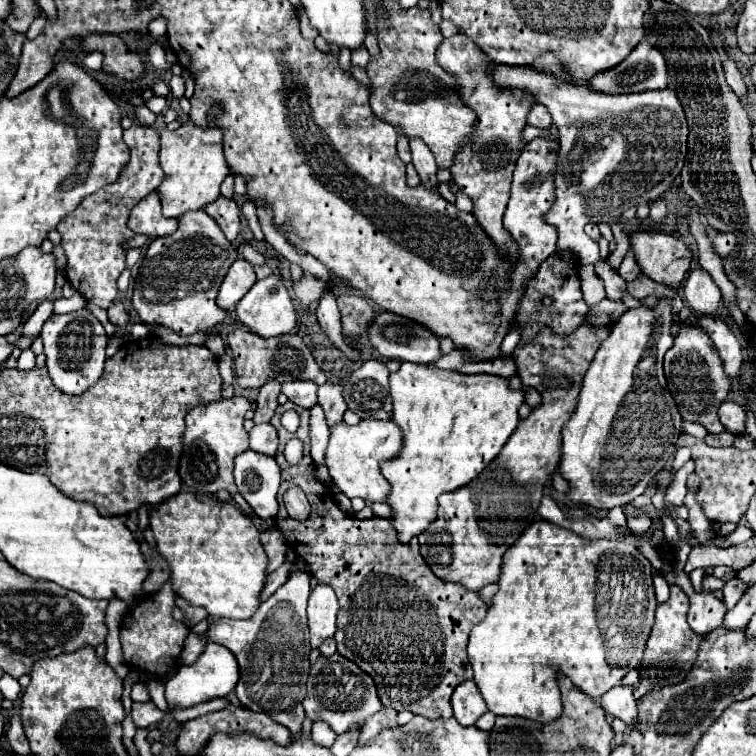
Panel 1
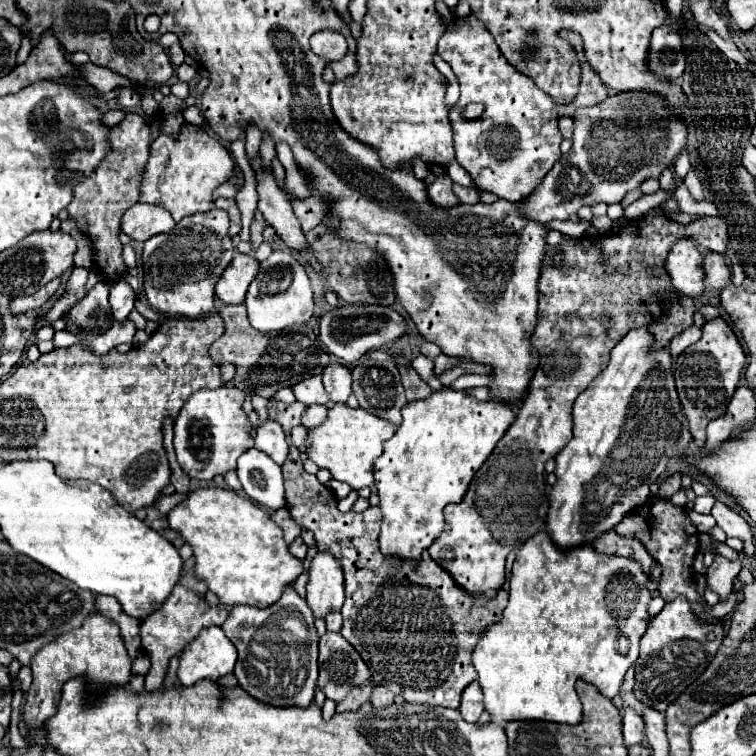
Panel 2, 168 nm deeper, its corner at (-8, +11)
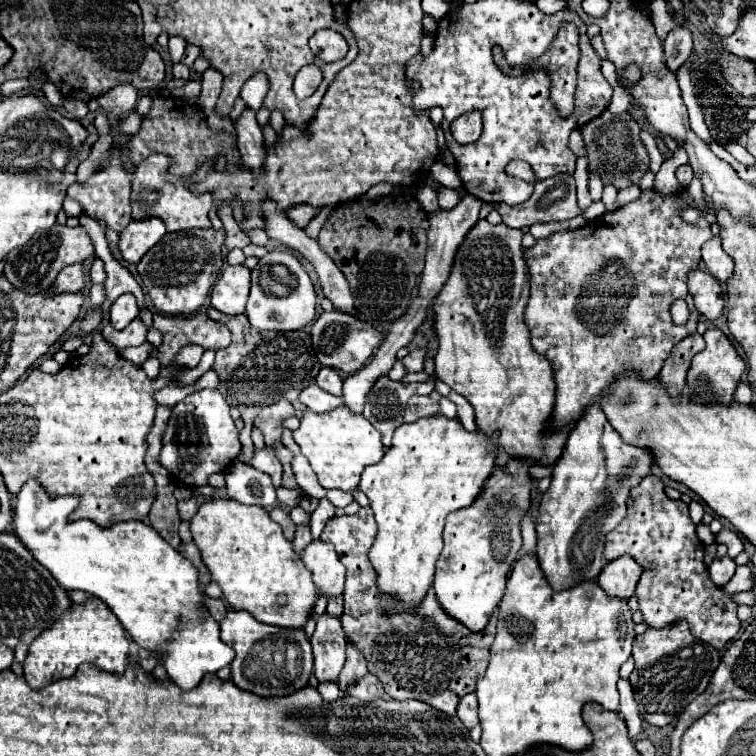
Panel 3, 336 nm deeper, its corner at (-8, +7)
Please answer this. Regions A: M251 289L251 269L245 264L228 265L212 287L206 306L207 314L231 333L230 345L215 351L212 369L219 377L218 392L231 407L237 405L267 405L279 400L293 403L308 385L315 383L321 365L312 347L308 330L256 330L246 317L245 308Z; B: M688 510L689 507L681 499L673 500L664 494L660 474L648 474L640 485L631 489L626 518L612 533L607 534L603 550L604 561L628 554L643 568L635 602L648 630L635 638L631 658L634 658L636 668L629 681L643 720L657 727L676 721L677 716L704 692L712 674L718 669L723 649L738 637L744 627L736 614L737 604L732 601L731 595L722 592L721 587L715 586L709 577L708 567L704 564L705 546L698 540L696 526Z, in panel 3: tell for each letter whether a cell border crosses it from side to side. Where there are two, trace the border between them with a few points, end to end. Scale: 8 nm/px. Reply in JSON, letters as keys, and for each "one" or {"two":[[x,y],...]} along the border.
{"A":{"two":[[208,305],[225,313],[244,313]]},"B":{"two":[[648,627],[661,627],[682,618],[696,637],[721,652]]}}

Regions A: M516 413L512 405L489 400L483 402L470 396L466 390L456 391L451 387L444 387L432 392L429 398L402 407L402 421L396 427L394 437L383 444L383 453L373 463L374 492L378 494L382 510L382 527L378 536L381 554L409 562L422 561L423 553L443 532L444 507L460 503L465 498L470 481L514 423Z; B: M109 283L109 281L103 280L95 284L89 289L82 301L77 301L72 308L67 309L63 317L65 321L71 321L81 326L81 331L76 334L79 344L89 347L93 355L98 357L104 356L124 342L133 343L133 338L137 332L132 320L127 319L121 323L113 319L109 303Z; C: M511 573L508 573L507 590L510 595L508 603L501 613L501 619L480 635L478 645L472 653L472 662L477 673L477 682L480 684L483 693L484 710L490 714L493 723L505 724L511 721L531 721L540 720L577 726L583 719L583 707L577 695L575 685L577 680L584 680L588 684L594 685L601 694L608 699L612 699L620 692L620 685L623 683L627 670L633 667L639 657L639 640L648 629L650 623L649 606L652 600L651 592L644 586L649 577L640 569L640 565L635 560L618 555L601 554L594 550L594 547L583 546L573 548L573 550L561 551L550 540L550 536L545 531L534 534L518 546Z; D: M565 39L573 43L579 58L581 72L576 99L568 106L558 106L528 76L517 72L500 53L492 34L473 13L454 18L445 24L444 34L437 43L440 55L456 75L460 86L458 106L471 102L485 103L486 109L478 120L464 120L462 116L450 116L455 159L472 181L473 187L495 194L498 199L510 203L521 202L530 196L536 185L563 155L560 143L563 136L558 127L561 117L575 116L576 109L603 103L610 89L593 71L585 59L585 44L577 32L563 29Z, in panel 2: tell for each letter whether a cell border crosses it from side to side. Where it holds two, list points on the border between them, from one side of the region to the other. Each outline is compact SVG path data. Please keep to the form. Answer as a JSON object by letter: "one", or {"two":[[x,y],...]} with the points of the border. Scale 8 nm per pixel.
{"A":"one","B":"one","C":"one","D":"one"}

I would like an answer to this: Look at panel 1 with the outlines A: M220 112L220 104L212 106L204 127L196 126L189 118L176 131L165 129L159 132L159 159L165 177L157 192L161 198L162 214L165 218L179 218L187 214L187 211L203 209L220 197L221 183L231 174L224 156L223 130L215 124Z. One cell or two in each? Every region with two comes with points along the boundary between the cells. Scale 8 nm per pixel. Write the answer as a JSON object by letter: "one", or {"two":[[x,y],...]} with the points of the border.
{"A":"one"}

